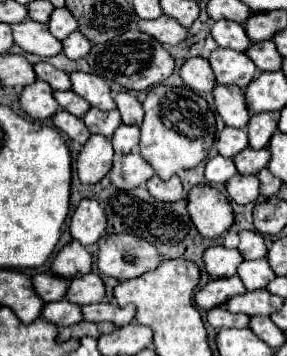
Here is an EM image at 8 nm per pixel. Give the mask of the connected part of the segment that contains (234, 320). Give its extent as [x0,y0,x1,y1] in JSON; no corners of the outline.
[207,306,249,328]

